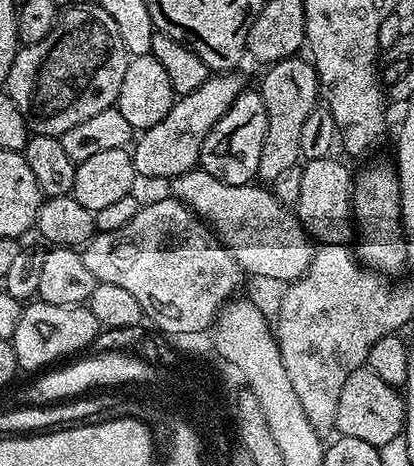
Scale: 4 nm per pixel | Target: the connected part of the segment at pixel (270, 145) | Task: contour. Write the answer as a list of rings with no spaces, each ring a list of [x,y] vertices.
[[[302,56],[286,57],[266,66],[267,74],[263,77],[263,86],[257,91],[263,96],[267,126],[265,143],[261,143],[261,163],[257,174],[263,183],[273,183],[277,175],[286,169],[294,169],[301,161],[301,127],[305,119],[317,108],[321,97],[319,76],[315,74],[314,64]]]

